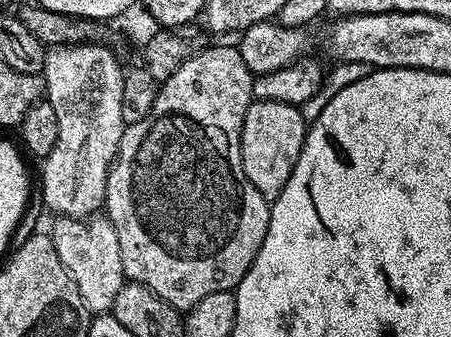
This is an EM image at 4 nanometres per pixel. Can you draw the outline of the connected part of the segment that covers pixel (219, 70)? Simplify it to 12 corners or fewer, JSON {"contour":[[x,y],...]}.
{"contour":[[208,45],[121,136],[124,279],[180,312],[265,232],[239,133],[253,73]]}

